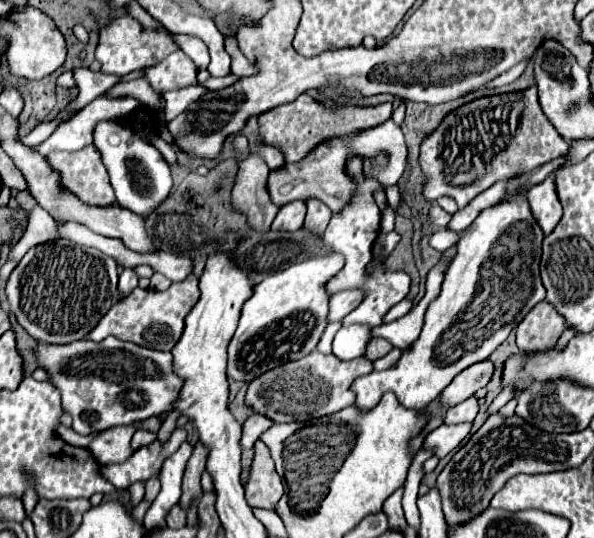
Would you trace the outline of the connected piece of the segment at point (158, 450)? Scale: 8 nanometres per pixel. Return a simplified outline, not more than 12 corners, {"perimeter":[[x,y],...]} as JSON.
{"perimeter":[[176,427],[166,443],[154,439],[128,461],[106,465],[118,489],[150,479],[186,439]]}

